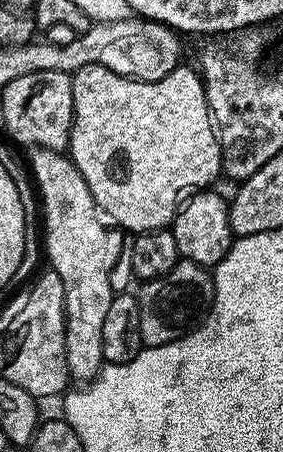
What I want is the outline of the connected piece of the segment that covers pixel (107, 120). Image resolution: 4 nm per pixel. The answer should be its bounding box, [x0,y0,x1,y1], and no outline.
[70,64,222,234]

